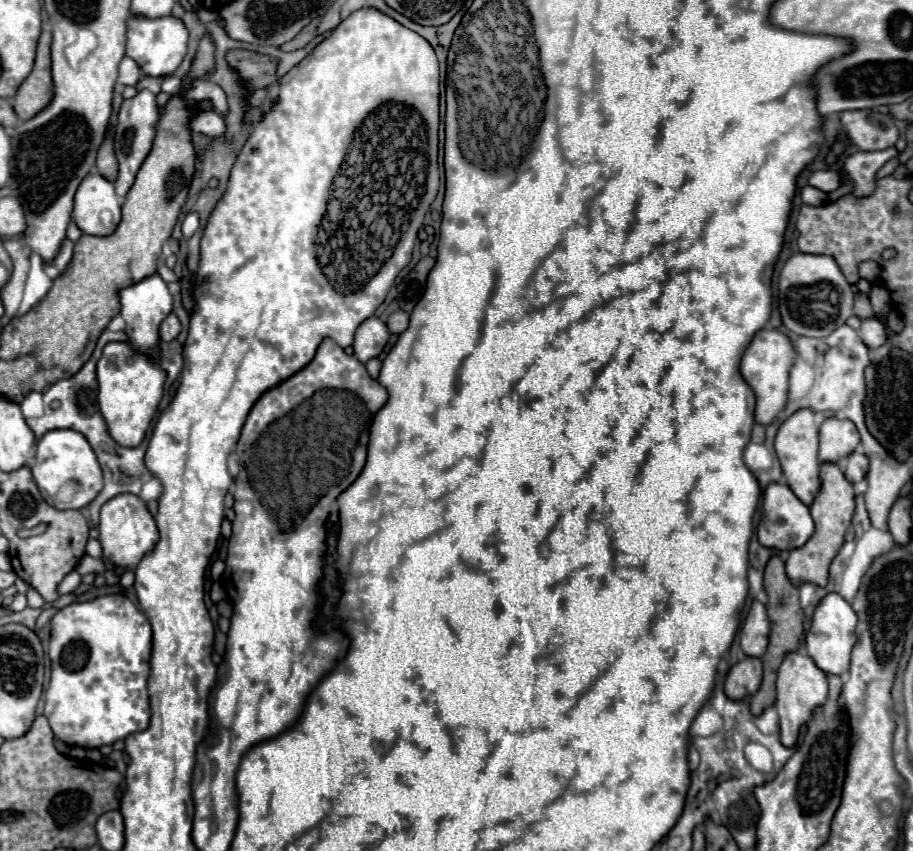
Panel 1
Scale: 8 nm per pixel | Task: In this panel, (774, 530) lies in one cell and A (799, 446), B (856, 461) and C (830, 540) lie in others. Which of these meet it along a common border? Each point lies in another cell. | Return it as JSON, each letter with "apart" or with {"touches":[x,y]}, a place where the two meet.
{"A":{"touches":[795,494]},"B":"apart","C":{"touches":[813,532]}}

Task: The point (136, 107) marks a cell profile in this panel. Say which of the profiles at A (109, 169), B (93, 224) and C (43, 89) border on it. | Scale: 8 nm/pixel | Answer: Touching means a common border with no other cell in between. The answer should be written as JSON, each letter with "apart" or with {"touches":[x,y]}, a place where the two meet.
{"A":{"touches":[115,156]},"B":{"touches":[115,191]},"C":"apart"}

